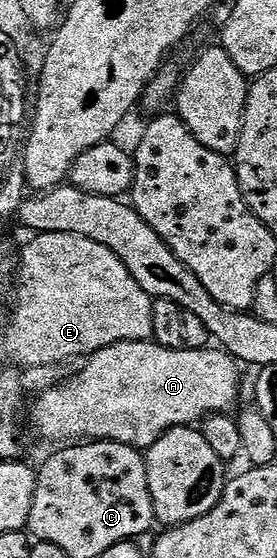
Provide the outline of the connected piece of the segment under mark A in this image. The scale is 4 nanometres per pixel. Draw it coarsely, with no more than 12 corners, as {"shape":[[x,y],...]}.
{"shape":[[117,342],[32,402],[54,444],[145,452],[233,411],[221,348]]}

